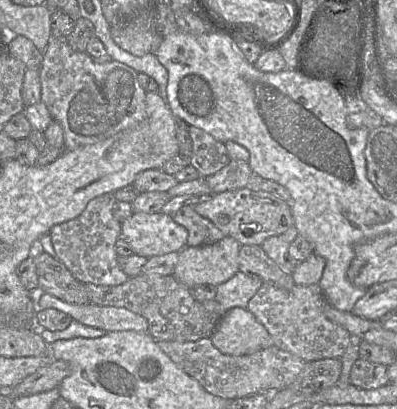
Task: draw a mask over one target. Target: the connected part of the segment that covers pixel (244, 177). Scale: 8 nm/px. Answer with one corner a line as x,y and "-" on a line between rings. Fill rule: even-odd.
230,160
228,165
217,173
206,177
213,194
230,190
245,188
249,182
252,171
248,162
242,160

